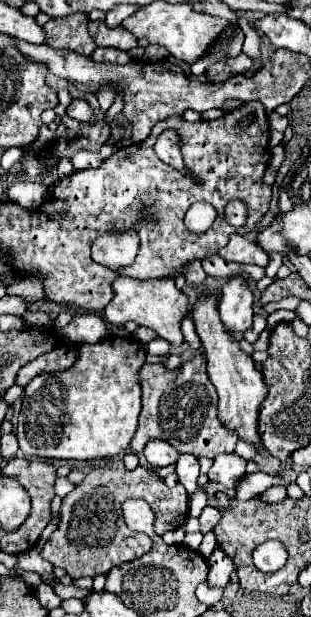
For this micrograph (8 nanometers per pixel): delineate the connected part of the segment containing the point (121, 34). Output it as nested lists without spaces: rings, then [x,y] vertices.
[[[89,21],[87,27],[89,27],[89,35],[95,39],[99,47],[117,47],[123,51],[137,47],[137,37],[123,27],[109,29],[103,21]]]

